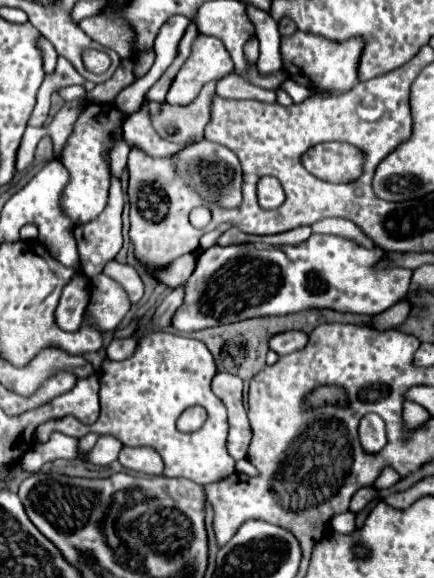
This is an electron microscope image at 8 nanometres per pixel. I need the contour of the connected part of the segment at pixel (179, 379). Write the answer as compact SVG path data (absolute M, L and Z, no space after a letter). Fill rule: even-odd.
M153 332L139 340L139 346L129 360L104 359L99 369L103 370L103 376L99 380L101 414L97 422L87 426L75 416L49 420L36 429L35 435L40 442L47 442L53 430L61 430L73 438L95 432L99 436L113 436L123 446L155 448L165 462L165 476L183 476L195 484L211 484L235 472L235 460L225 448L227 410L211 390L211 380L217 374L215 358L207 352L203 342L169 332ZM195 404L207 408L209 418L197 434L183 434L177 430L175 422L187 406Z

